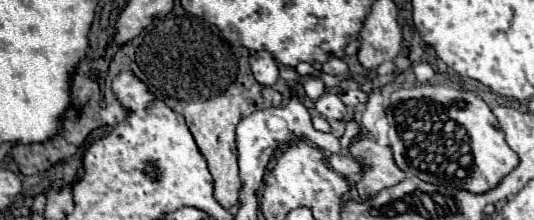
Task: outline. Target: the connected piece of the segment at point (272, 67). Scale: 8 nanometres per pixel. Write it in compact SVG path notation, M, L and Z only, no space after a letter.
M255 51L251 55L251 71L255 75L255 79L261 83L261 85L275 85L277 79L279 79L279 67L277 67L277 61L271 53L267 51Z

